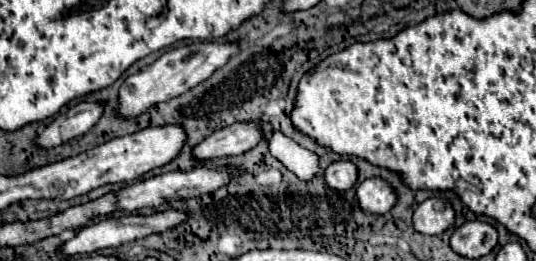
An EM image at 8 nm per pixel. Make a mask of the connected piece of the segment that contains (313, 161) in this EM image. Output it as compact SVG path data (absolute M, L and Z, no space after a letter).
M273 130L267 142L269 152L291 172L295 172L301 180L309 180L319 172L319 158L313 152L295 144L291 138L283 136L279 130Z

